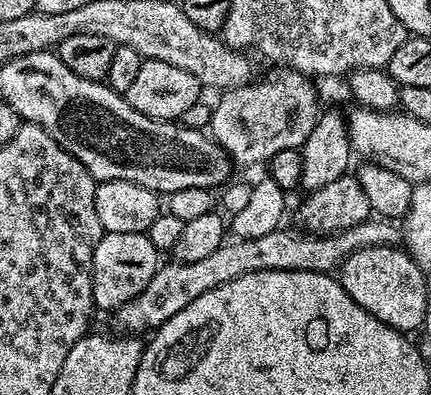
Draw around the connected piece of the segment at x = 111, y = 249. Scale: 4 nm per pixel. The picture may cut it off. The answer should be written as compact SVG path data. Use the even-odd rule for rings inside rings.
M114 232L105 234L94 248L92 261L92 301L95 309L115 312L122 304L134 300L150 284L161 265L161 255L150 244L147 234L134 232Z

